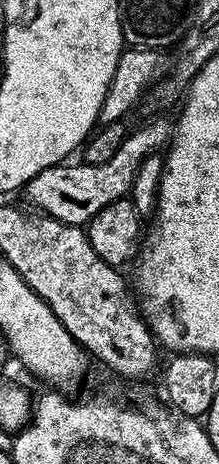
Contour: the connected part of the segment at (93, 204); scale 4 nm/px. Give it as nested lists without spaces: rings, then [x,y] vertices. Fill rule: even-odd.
[[[159,118],[156,122],[141,127],[140,130],[132,129],[121,144],[121,148],[113,152],[113,160],[105,164],[83,162],[78,164],[79,166],[67,166],[68,164],[50,166],[34,174],[26,182],[25,191],[27,190],[28,196],[36,202],[34,205],[42,213],[53,216],[70,226],[86,227],[105,204],[130,195],[131,185],[143,161],[156,152],[162,151],[168,145],[172,133],[172,123]]]

